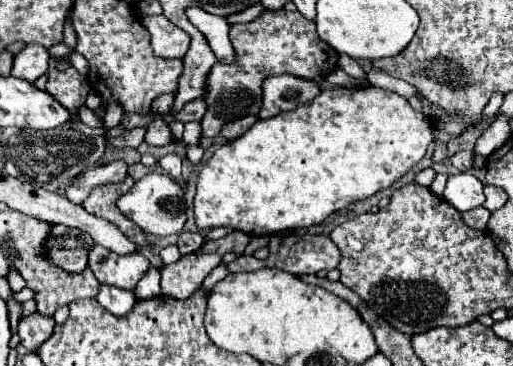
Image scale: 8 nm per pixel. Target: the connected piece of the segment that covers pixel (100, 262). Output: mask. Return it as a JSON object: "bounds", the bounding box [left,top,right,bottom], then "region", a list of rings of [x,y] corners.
{"bounds":[89,244,149,290],"region":[[[97,244],[89,254],[89,268],[101,284],[113,284],[123,290],[133,290],[139,278],[147,272],[149,260],[139,252],[119,256]]]}

